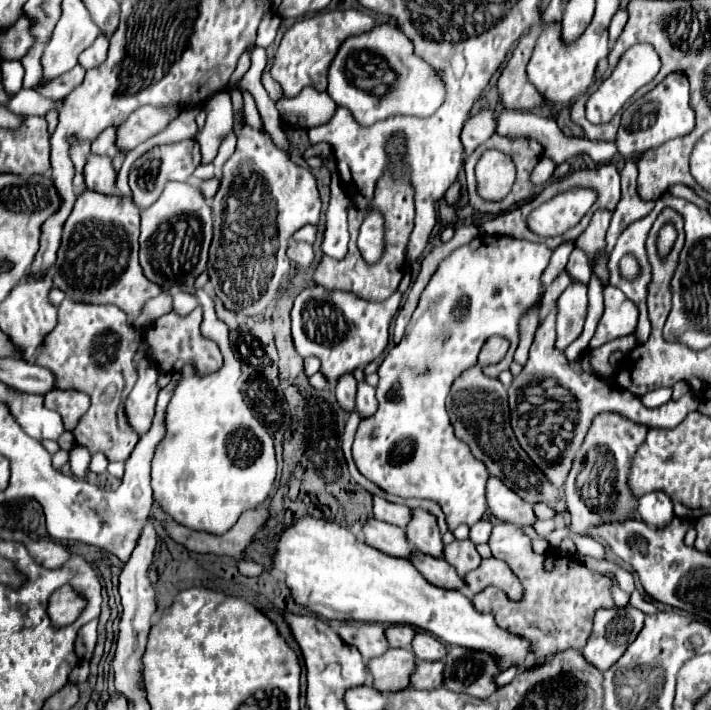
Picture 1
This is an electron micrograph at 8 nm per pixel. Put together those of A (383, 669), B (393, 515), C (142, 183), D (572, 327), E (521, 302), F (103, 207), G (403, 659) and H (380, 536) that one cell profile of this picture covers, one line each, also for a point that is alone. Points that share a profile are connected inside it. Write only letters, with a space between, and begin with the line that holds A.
A G
B
C
D
E
F
H

